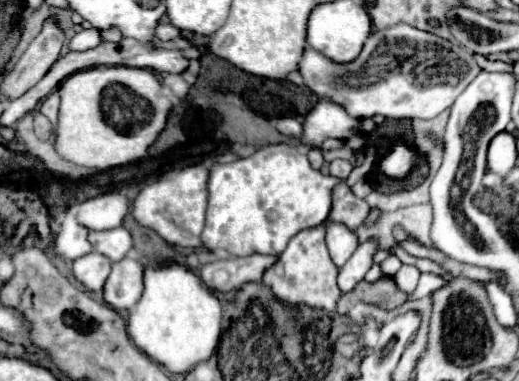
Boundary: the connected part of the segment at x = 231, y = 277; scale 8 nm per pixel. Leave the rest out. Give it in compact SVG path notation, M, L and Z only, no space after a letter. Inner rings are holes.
M250 255L250 257L230 257L224 261L208 263L200 269L200 279L208 289L232 291L242 283L260 281L264 269L268 269L276 257L270 255Z

